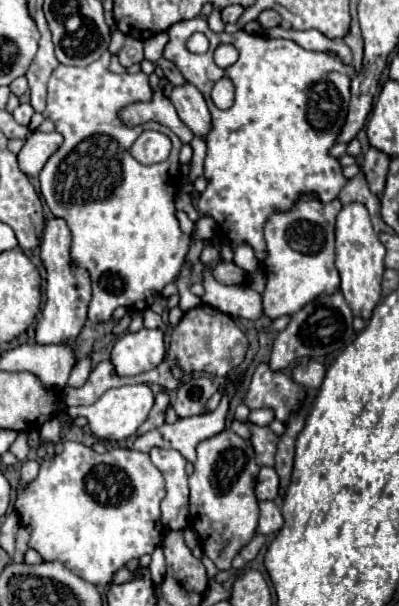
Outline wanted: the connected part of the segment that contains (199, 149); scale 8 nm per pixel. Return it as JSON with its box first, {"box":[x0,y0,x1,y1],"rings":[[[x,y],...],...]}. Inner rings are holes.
{"box":[188,136,207,182],"rings":[[[197,136],[194,137],[190,145],[193,149],[193,157],[188,178],[191,182],[194,182],[198,177],[203,175],[203,164],[206,157],[207,146],[206,141]]]}

